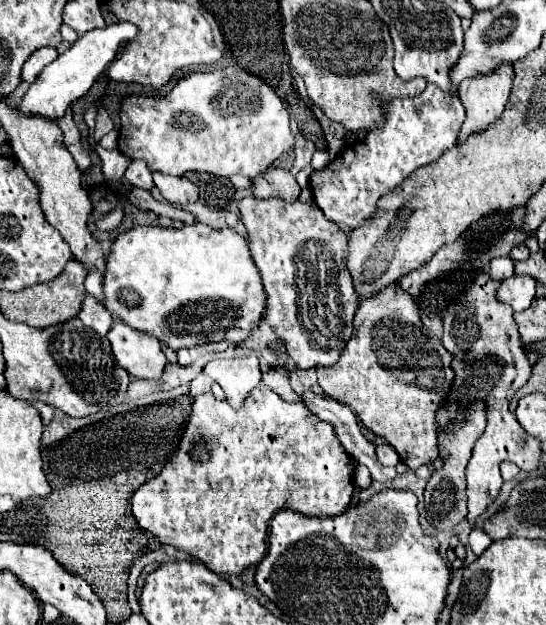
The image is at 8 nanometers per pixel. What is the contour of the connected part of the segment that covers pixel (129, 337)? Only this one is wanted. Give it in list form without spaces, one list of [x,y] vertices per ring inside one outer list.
[[[116,321],[108,333],[112,353],[116,361],[138,379],[158,379],[162,377],[164,367],[168,365],[166,355],[160,349],[160,341],[132,329],[130,325]]]

